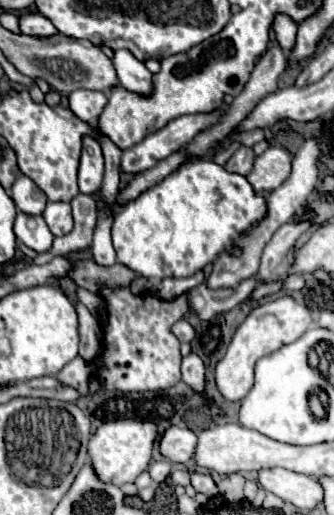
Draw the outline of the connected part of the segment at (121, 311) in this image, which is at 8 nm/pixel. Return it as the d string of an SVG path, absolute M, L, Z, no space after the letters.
M128 288L102 290L102 300L108 312L108 324L102 336L102 352L92 364L84 364L76 356L58 372L58 380L66 386L76 388L80 394L88 392L88 374L102 378L102 390L122 392L146 392L166 390L180 380L180 342L170 334L170 326L188 314L186 294L166 302L152 294L134 296Z

